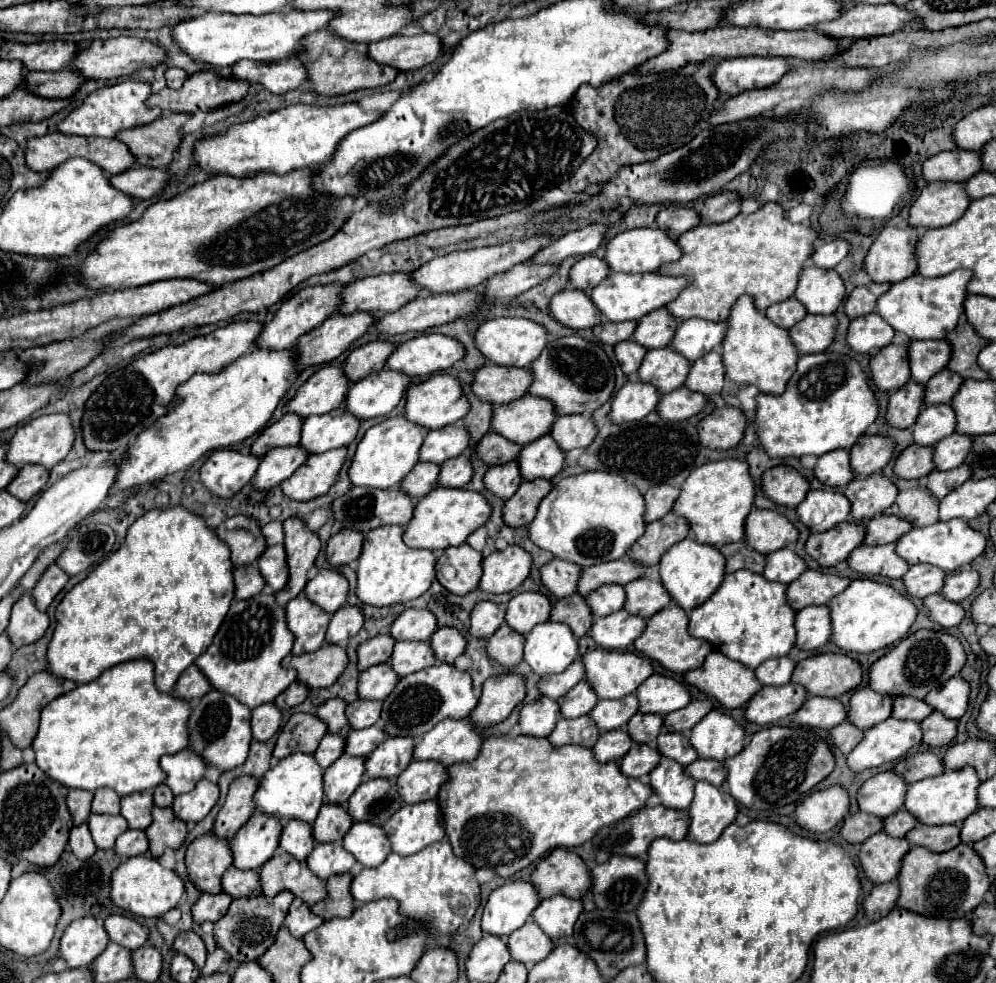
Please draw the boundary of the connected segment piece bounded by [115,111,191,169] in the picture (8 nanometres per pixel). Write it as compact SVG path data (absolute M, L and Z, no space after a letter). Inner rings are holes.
M165 111L159 119L145 127L135 127L129 131L121 131L115 139L123 141L129 151L135 155L135 163L143 167L163 169L171 163L173 153L181 141L179 129L189 119L187 113L171 113Z

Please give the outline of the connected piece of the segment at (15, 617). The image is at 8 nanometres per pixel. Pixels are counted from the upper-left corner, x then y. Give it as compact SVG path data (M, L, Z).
M27 591L11 609L11 621L7 627L7 635L15 647L21 647L21 645L29 645L41 639L45 631L49 629L49 625L51 625L49 615L43 611L37 611L33 597Z

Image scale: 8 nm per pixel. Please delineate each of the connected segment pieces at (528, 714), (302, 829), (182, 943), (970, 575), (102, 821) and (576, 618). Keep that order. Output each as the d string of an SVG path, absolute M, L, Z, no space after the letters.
M537 699L529 705L523 705L519 725L525 735L549 737L559 717L559 703L555 699Z
M287 819L283 821L281 831L281 843L279 849L293 855L299 861L305 861L307 855L313 851L315 839L313 839L313 825L301 823L301 819Z
M183 931L177 935L173 947L183 953L183 955L189 955L189 959L195 961L197 967L203 967L205 965L205 957L207 957L207 949L205 949L205 943L203 939L195 933L195 931Z
M965 567L965 569L957 569L957 571L947 573L941 595L951 601L963 601L977 587L979 587L979 573L973 571L971 567Z
M89 815L89 829L93 841L99 849L111 849L117 837L127 829L127 823L121 815Z
M573 593L565 599L559 599L553 605L551 621L567 623L577 637L583 637L589 631L589 627L593 625L595 615L589 611L589 605L585 603L585 597Z

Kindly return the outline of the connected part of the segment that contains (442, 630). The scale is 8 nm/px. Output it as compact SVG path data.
M439 627L431 635L431 645L433 645L433 651L435 651L435 655L437 655L439 661L453 665L455 659L465 653L467 639L455 627Z

